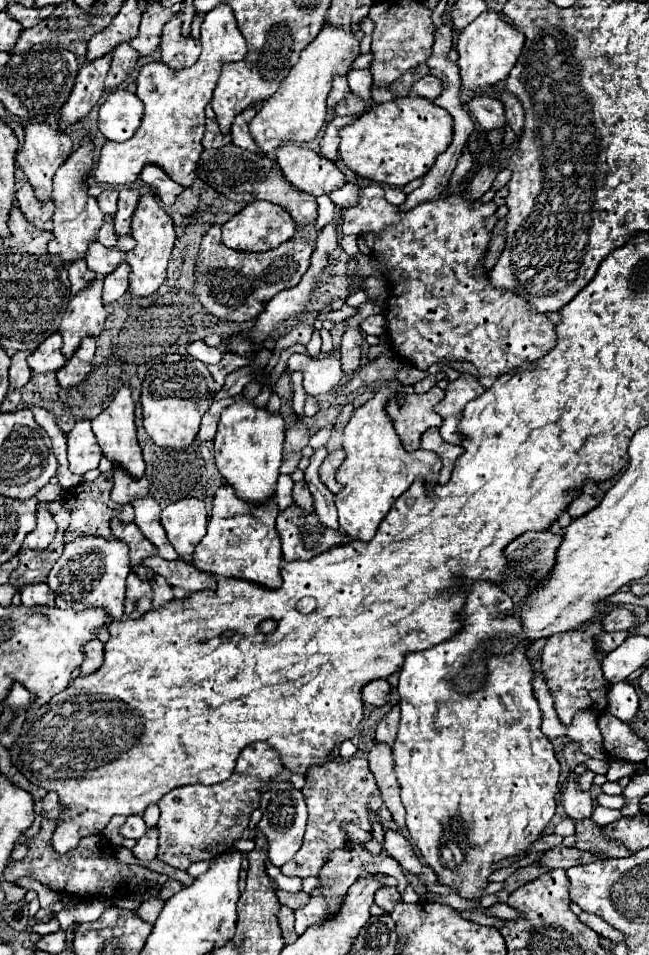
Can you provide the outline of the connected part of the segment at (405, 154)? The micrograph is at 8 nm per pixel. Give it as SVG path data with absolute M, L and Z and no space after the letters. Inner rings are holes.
M420 96L396 98L392 102L374 104L368 112L344 126L340 132L342 162L368 180L388 186L406 186L422 178L436 162L436 158L452 142L452 118L446 110L434 106Z

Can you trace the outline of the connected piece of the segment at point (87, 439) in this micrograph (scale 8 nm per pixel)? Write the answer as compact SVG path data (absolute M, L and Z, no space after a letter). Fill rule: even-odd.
M80 420L68 434L68 462L74 474L86 474L88 470L98 468L102 460L100 446L90 428L90 420Z

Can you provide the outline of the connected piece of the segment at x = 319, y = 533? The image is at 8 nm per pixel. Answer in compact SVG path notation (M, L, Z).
M298 504L280 510L276 528L282 540L282 556L286 562L310 560L324 550L348 544L346 534L326 528L316 514L306 514Z

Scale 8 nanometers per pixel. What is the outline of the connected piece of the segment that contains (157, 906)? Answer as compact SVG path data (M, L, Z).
M154 896L154 898L146 900L146 902L142 902L140 908L134 914L138 914L144 922L154 924L156 918L158 918L158 914L160 914L160 910L162 910L162 906L164 906L164 900L160 900L158 896Z

